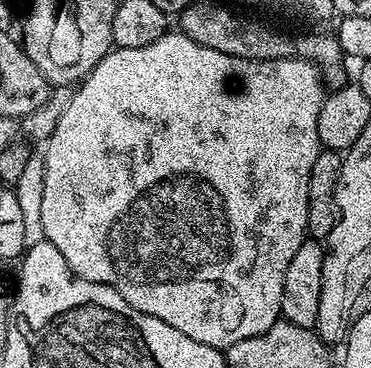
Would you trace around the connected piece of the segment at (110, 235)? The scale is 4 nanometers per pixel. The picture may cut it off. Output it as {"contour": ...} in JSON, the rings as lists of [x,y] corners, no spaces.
{"contour":[[[179,30],[169,31],[158,42],[150,42],[150,46],[138,46],[137,48],[113,47],[104,57],[92,67],[92,71],[79,81],[78,87],[72,92],[72,101],[66,114],[58,118],[58,124],[52,131],[52,135],[46,141],[48,149],[42,152],[44,165],[46,166],[46,186],[42,193],[42,230],[44,239],[58,246],[62,258],[74,270],[76,276],[86,278],[90,282],[98,282],[118,290],[134,310],[142,310],[142,314],[150,314],[154,318],[162,318],[166,326],[174,326],[174,330],[182,330],[186,338],[194,338],[194,342],[206,342],[206,346],[214,346],[221,350],[227,350],[234,346],[234,342],[242,342],[246,338],[254,338],[270,326],[274,326],[281,319],[280,307],[282,306],[282,286],[286,282],[286,270],[294,259],[294,253],[298,246],[308,236],[308,187],[310,186],[310,170],[314,170],[314,161],[321,152],[320,139],[318,138],[318,114],[322,110],[322,102],[326,95],[325,85],[322,83],[322,73],[316,65],[308,60],[299,58],[285,58],[282,60],[251,60],[250,58],[238,58],[230,54],[222,54],[218,50],[210,50],[198,42],[194,42]]]}

